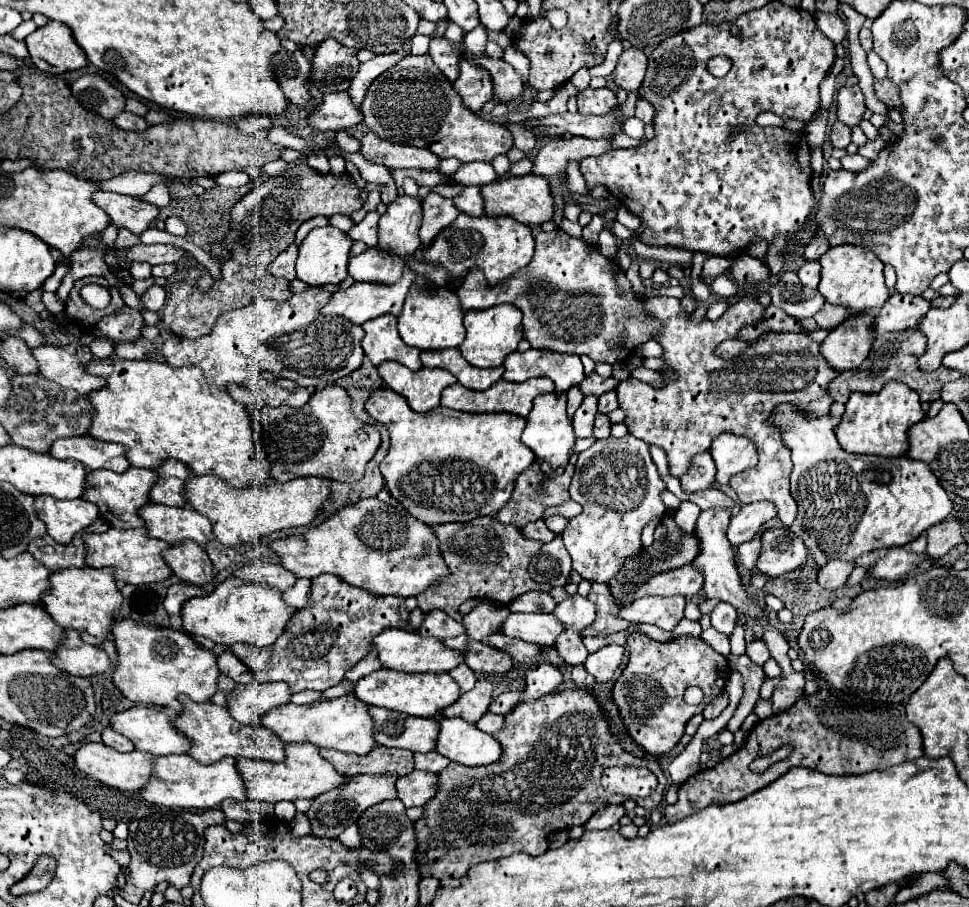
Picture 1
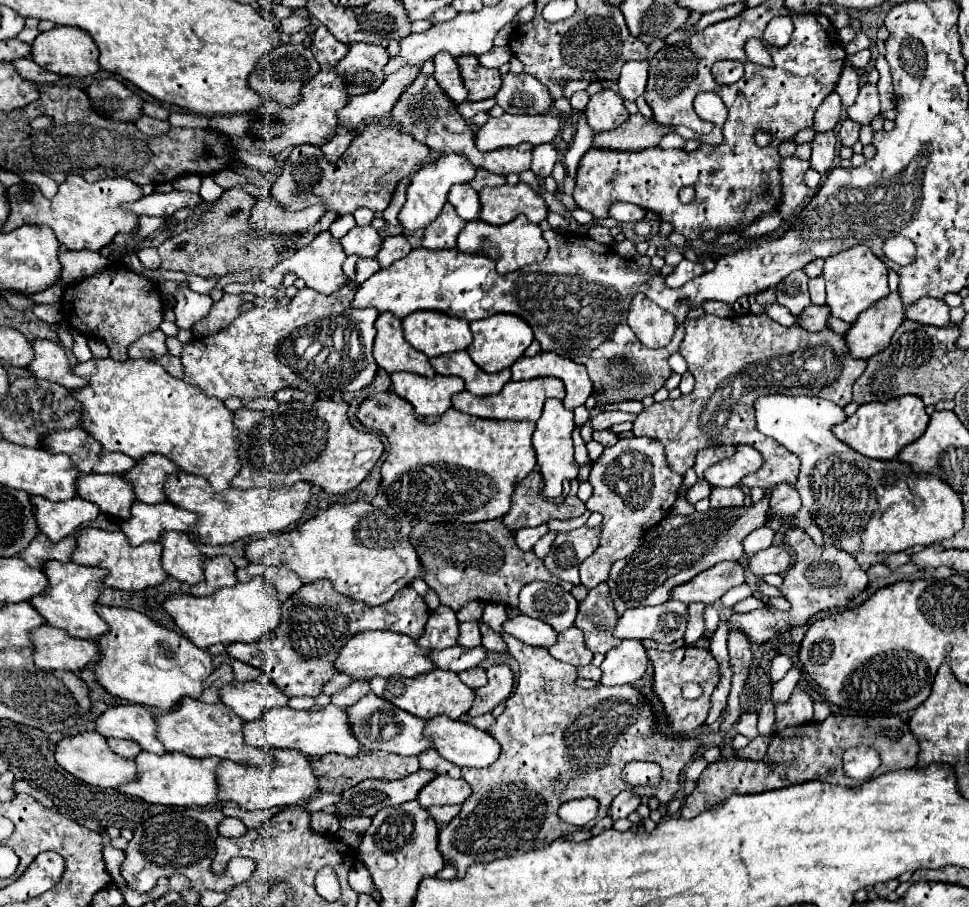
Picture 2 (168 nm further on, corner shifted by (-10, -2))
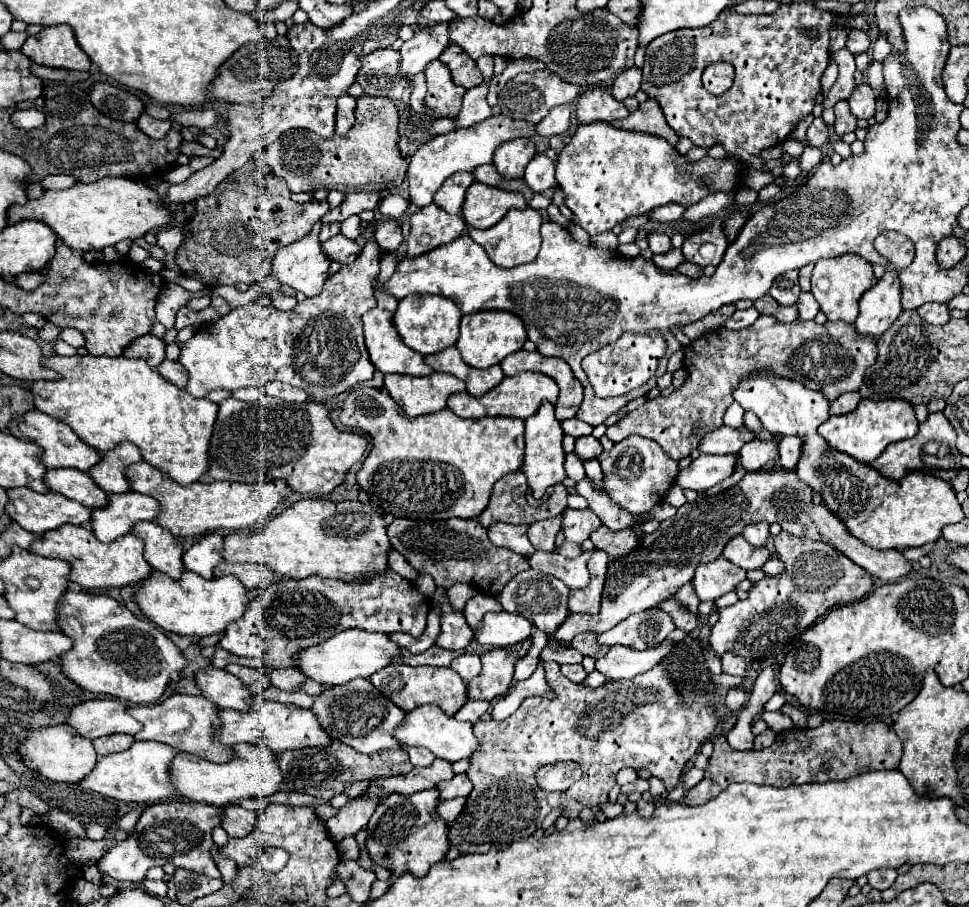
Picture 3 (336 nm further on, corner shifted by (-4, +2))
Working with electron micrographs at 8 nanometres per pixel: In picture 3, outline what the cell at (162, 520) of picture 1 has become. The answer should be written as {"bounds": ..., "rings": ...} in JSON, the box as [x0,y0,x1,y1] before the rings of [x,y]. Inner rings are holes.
{"bounds":[90,494,158,542],"rings":[[[108,494],[108,504],[92,510],[90,530],[100,542],[112,542],[118,536],[128,534],[140,520],[156,520],[156,516],[158,502],[146,494]]]}

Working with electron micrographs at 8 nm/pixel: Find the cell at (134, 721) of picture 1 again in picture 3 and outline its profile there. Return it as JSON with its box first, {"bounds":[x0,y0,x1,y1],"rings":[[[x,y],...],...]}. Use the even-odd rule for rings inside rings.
{"bounds":[66,698,142,740],"rings":[[[112,698],[86,700],[76,704],[70,710],[66,724],[88,740],[118,732],[134,736],[142,728],[142,724],[126,712],[126,706]]]}

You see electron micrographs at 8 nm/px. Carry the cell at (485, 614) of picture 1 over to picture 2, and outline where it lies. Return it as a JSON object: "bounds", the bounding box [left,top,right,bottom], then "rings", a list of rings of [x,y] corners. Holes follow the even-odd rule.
{"bounds":[458,620,480,648],"rings":[[[478,620],[462,622],[462,624],[460,624],[458,644],[460,644],[460,646],[466,646],[466,648],[480,646],[480,622],[478,622]]]}

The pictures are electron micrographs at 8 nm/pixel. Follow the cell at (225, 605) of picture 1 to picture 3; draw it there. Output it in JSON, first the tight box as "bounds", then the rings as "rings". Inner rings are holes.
{"bounds":[134,570,248,636],"rings":[[[152,570],[140,584],[134,594],[134,602],[140,606],[142,614],[160,626],[162,630],[184,634],[184,636],[210,636],[226,628],[228,622],[234,622],[242,616],[248,606],[248,590],[240,584],[236,576],[220,576],[206,580],[190,570],[184,570],[180,580],[172,580],[162,572]]]}

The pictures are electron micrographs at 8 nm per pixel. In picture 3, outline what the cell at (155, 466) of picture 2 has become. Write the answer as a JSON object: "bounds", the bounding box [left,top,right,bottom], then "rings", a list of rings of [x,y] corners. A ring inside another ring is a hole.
{"bounds":[88,442,142,494],"rings":[[[120,442],[118,446],[114,446],[114,450],[102,452],[98,466],[94,466],[94,470],[88,470],[88,476],[108,494],[126,492],[126,490],[120,490],[120,488],[130,490],[130,484],[126,482],[126,476],[124,476],[124,468],[140,460],[142,456],[132,442]]]}

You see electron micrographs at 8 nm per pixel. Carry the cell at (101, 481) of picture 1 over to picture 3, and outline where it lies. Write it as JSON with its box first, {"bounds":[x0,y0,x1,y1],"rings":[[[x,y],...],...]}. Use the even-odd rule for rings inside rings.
{"bounds":[46,470,108,508],"rings":[[[48,470],[46,472],[46,486],[52,492],[60,492],[70,500],[80,502],[86,508],[102,508],[106,506],[108,498],[106,492],[100,490],[86,472],[80,470]]]}

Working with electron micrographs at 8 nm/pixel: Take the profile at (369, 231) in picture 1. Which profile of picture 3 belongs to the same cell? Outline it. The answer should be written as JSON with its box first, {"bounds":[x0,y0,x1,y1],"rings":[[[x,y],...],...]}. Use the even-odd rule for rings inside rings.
{"bounds":[322,234,358,264],"rings":[[[342,234],[326,240],[322,244],[322,252],[332,260],[332,262],[338,262],[338,264],[352,264],[358,256],[358,244],[354,240],[348,240],[344,238]]]}

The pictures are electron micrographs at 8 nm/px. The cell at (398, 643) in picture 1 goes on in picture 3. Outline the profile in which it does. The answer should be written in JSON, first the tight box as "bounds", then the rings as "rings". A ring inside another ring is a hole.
{"bounds":[294,628,400,686],"rings":[[[354,628],[294,654],[294,666],[306,678],[312,678],[324,686],[338,686],[354,678],[370,678],[374,672],[388,666],[396,656],[400,656],[400,648],[394,642],[390,642],[386,634],[376,634],[376,632]]]}

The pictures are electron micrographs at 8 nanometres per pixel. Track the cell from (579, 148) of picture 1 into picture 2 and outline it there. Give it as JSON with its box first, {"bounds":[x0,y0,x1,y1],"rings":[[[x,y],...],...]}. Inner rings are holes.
{"bounds":[594,114,672,152],"rings":[[[632,114],[624,122],[624,126],[596,134],[594,148],[604,148],[612,152],[636,152],[658,146],[660,138],[670,130],[672,128],[662,128],[654,120],[646,120],[642,114]]]}

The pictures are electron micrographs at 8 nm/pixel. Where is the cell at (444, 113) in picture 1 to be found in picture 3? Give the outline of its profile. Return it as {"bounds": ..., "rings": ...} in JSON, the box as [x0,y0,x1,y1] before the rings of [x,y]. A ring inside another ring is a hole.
{"bounds":[494,138,536,178],"rings":[[[514,138],[494,152],[494,166],[504,178],[522,178],[530,158],[536,154],[536,144],[530,138]]]}

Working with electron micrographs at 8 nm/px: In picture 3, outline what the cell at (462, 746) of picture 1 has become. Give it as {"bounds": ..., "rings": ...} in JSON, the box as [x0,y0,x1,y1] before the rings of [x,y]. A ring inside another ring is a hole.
{"bounds":[394,704,478,762],"rings":[[[434,704],[418,706],[418,708],[406,712],[404,722],[400,726],[396,726],[396,730],[394,730],[394,738],[402,746],[424,746],[432,754],[436,754],[436,758],[444,758],[448,762],[458,762],[462,758],[470,758],[478,750],[478,740],[474,738],[472,724],[470,722],[458,722],[456,718],[446,716]]]}

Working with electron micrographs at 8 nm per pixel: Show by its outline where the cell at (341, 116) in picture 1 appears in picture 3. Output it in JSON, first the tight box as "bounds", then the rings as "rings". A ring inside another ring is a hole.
{"bounds":[400,22,450,76],"rings":[[[450,22],[434,24],[426,30],[416,32],[416,36],[408,42],[404,42],[400,54],[402,54],[402,64],[400,70],[408,76],[418,74],[420,70],[426,68],[432,60],[440,56],[440,52],[450,44],[450,34],[448,34]]]}

